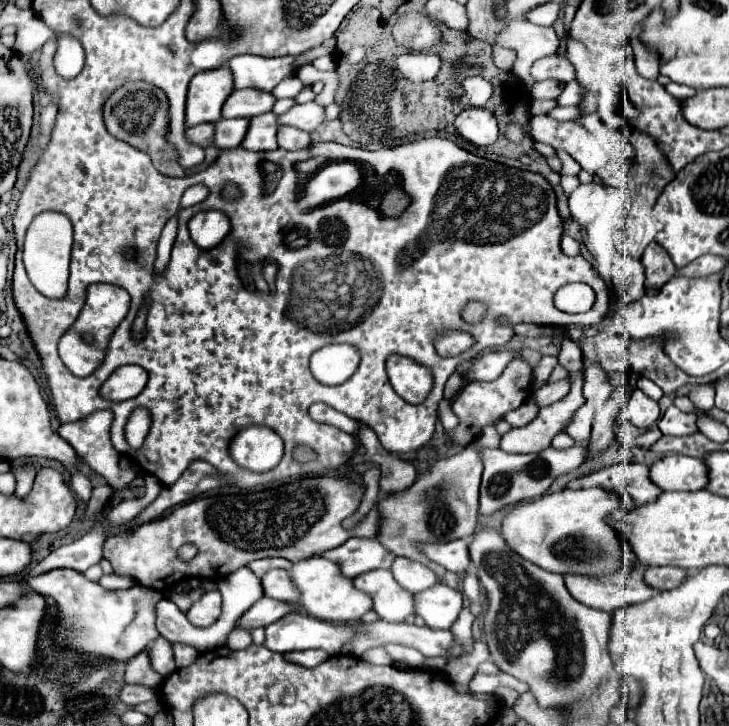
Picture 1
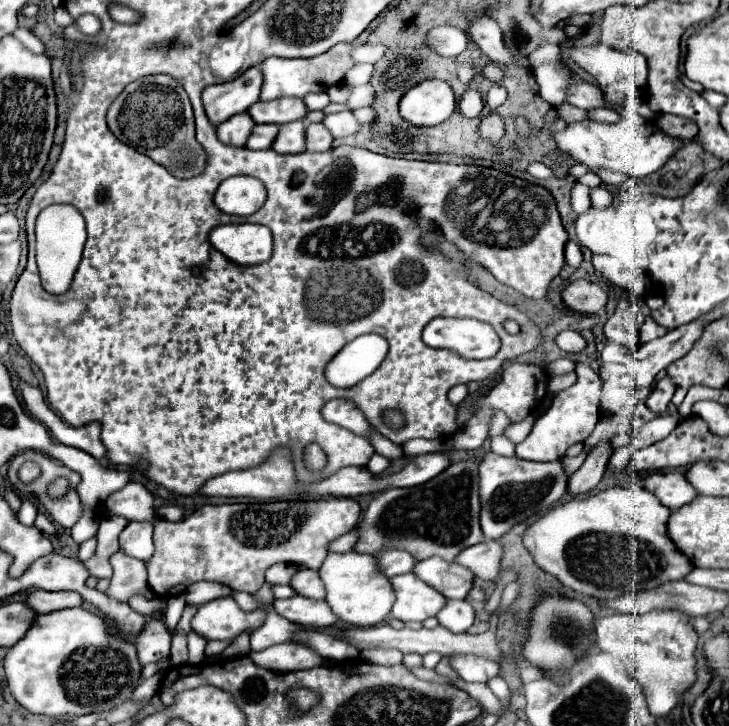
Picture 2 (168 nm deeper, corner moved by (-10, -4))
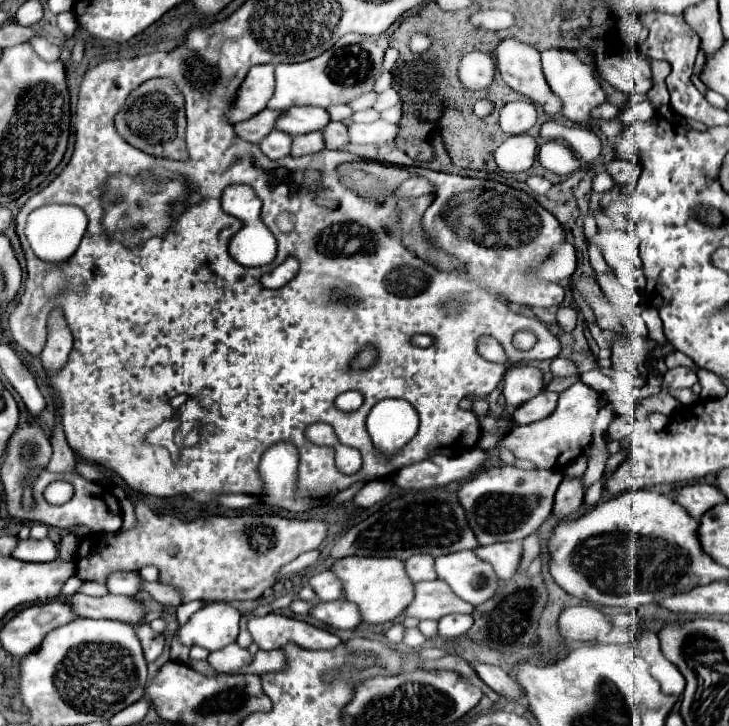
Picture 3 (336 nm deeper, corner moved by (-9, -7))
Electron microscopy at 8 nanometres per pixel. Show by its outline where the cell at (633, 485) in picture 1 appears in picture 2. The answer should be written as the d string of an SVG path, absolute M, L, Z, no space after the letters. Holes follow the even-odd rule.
M682 470L676 472L656 472L644 480L640 480L640 484L654 492L658 496L658 500L662 504L666 504L672 510L678 510L686 504L690 504L698 492L694 490L694 486L686 480Z

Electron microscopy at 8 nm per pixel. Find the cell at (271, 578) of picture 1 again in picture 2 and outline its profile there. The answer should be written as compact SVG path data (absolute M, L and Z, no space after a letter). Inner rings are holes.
M300 570L294 574L290 586L300 594L300 596L306 596L306 598L316 598L316 600L322 600L326 596L326 590L324 590L324 582L320 580L320 574L318 570Z

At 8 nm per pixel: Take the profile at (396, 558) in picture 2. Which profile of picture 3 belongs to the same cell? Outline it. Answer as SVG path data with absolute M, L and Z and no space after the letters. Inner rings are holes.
M413 555L411 559L405 561L405 571L413 583L437 579L437 575L433 571L433 557L431 555Z

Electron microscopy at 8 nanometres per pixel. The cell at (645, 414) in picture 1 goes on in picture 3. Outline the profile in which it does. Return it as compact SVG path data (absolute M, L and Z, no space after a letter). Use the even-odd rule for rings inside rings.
M675 367L675 369L669 369L665 375L663 375L663 389L683 389L683 387L691 387L695 385L697 381L697 375L695 375L695 369L689 369L689 367Z

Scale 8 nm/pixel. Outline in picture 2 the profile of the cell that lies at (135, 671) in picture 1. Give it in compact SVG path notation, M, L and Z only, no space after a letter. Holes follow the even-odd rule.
M150 620L136 636L136 648L140 664L146 666L150 662L158 662L170 656L170 638L172 634L166 630L162 620Z

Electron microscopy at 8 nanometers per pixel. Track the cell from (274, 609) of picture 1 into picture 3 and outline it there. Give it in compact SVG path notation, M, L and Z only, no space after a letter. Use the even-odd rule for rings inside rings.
M337 599L337 601L317 601L311 611L309 611L311 617L315 617L317 621L333 627L333 629L353 629L361 623L361 617L359 617L359 609L345 601L345 599Z

